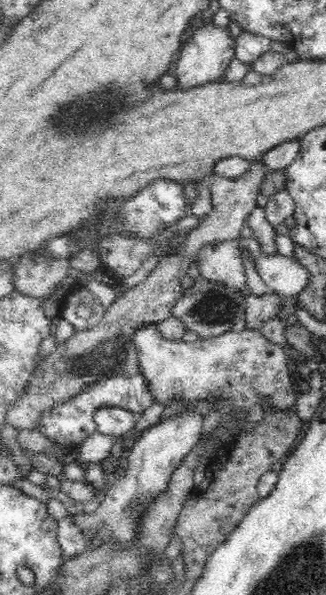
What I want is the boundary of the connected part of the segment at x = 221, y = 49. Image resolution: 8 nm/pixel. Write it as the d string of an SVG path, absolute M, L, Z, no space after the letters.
M207 21L193 31L192 39L183 45L176 58L176 73L178 88L176 91L198 91L200 88L210 87L219 77L225 76L230 67L230 61L235 56L234 38L230 36L228 27L214 26L214 22Z

